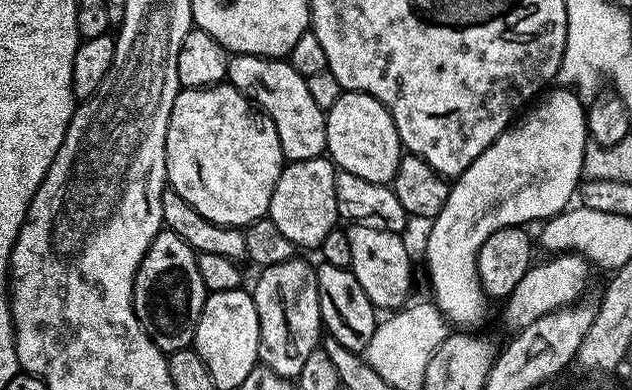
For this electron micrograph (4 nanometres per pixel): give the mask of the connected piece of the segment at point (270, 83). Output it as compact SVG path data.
M232 54L228 59L227 81L245 98L255 103L263 113L267 114L274 124L274 128L278 128L278 140L282 144L282 152L288 162L318 158L327 151L328 141L324 123L326 112L322 108L318 108L318 104L314 104L314 99L310 97L308 79L302 77L298 72L294 72L294 68L287 60L259 58L253 54Z

